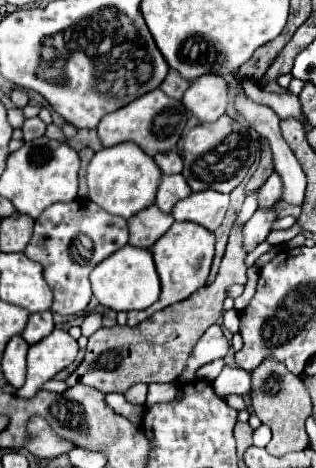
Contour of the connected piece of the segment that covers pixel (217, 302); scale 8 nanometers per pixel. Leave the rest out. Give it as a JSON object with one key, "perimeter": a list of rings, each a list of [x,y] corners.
{"perimeter":[[[233,228],[227,244],[227,252],[221,260],[219,274],[213,284],[201,288],[191,298],[171,304],[135,328],[129,326],[113,326],[99,328],[87,344],[87,352],[83,362],[75,368],[75,372],[65,380],[67,386],[85,384],[97,388],[101,392],[127,392],[137,382],[175,382],[183,372],[185,362],[197,344],[197,340],[205,334],[209,326],[213,326],[223,314],[223,300],[227,288],[231,284],[245,286],[247,268],[245,268],[245,250],[241,244],[241,228]]]}

